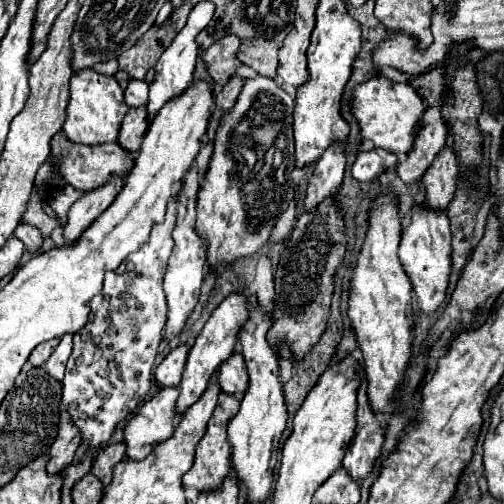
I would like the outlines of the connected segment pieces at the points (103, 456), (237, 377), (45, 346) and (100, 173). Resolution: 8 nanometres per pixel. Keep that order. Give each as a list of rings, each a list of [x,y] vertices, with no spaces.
[[[109,444],[107,448],[99,450],[91,472],[103,482],[103,486],[113,480],[113,466],[125,458],[125,448],[125,444]]]
[[[233,354],[229,360],[225,360],[219,368],[219,382],[221,382],[221,390],[235,396],[235,398],[243,398],[247,388],[249,388],[249,376],[247,376],[247,368],[245,368],[245,360],[241,354]]]
[[[53,338],[53,340],[49,340],[49,342],[39,344],[39,346],[31,352],[29,362],[31,362],[33,366],[43,366],[45,360],[47,360],[47,358],[53,354],[53,350],[57,348],[57,344],[59,344],[59,338]]]
[[[63,132],[53,136],[51,152],[53,152],[55,160],[59,162],[59,172],[63,174],[67,184],[71,184],[83,192],[101,188],[103,184],[109,182],[111,176],[119,176],[125,180],[135,164],[133,154],[129,150],[125,150],[119,142],[117,144],[101,144],[97,148],[81,148],[81,144],[69,144],[69,140],[63,138]]]

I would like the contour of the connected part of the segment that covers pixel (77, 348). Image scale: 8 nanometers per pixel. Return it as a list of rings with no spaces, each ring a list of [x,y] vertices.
[[[179,192],[167,206],[167,216],[151,230],[149,242],[113,272],[107,272],[101,294],[93,298],[89,320],[73,338],[73,352],[63,378],[63,408],[81,432],[87,448],[109,444],[119,422],[143,402],[151,388],[151,372],[167,322],[163,276],[173,250],[173,228],[177,222]]]

